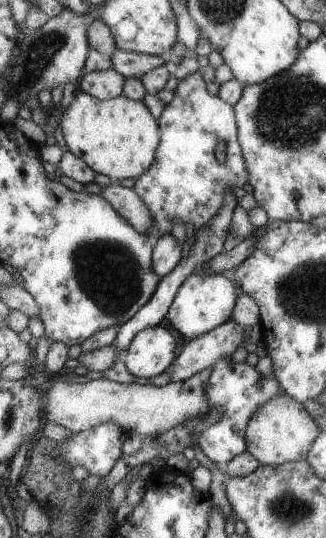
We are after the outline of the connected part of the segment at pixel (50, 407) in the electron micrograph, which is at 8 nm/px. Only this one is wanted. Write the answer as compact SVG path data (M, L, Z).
M204 368L186 381L169 382L163 387L119 384L104 378L83 384L53 381L51 387L43 393L46 395L44 421L61 425L71 432L91 429L102 422L111 421L127 433L156 437L174 426L181 425L185 420L203 417L209 411L206 409L202 391L207 384L210 371L211 369Z

